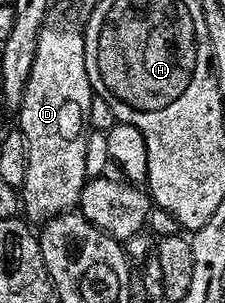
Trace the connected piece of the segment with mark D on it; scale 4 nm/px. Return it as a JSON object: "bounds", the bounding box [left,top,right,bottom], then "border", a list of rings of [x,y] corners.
{"bounds":[16,23,92,225],"border":[[[62,23],[43,26],[38,35],[32,57],[32,67],[24,85],[22,100],[16,109],[17,130],[22,132],[26,146],[26,172],[20,188],[20,207],[31,224],[41,225],[46,220],[62,215],[77,204],[82,187],[86,183],[85,147],[88,131],[88,113],[92,88],[88,81],[88,69],[84,61],[84,34]]]}

